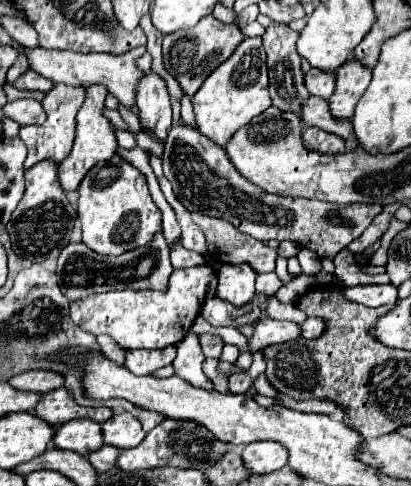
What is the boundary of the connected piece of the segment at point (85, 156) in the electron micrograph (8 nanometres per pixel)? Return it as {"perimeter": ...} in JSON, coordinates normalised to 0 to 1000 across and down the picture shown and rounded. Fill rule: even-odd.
{"perimeter":[[[209,175],[209,208],[190,228],[185,241],[185,286],[180,286],[180,302],[170,311],[170,319],[141,340],[141,372],[151,377],[151,385],[161,393],[180,393],[200,364],[214,356],[219,344],[229,344],[238,331],[258,331],[268,327],[282,307],[287,307],[287,290],[277,278],[277,261],[268,253],[268,245],[253,241],[253,208],[258,208],[258,179],[243,175]]]}

